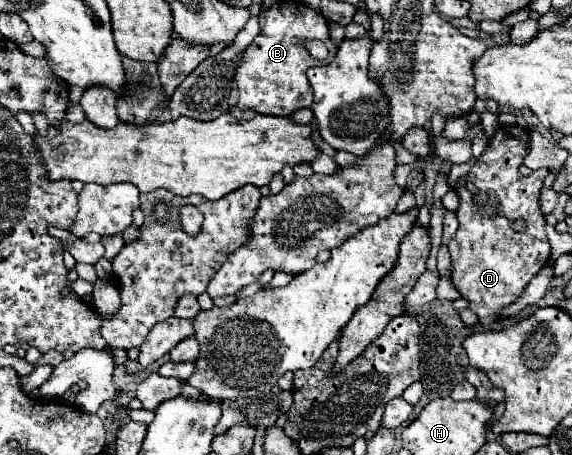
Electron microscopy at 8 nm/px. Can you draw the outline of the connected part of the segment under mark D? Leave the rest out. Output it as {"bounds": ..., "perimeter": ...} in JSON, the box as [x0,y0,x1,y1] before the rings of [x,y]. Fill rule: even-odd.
{"bounds":[448,126,550,326],"perimeter":[[[500,126],[484,154],[472,166],[470,174],[456,186],[460,196],[460,208],[456,212],[460,226],[448,244],[452,258],[450,278],[460,296],[468,300],[470,310],[478,316],[482,326],[490,326],[504,318],[504,308],[522,296],[526,284],[550,258],[550,246],[544,234],[546,220],[538,206],[542,182],[550,170],[538,170],[530,176],[522,176],[518,168],[526,156],[526,148],[526,130],[518,126]],[[466,182],[472,182],[476,188],[472,192],[466,190]],[[518,220],[526,224],[522,232],[512,228]]]}

